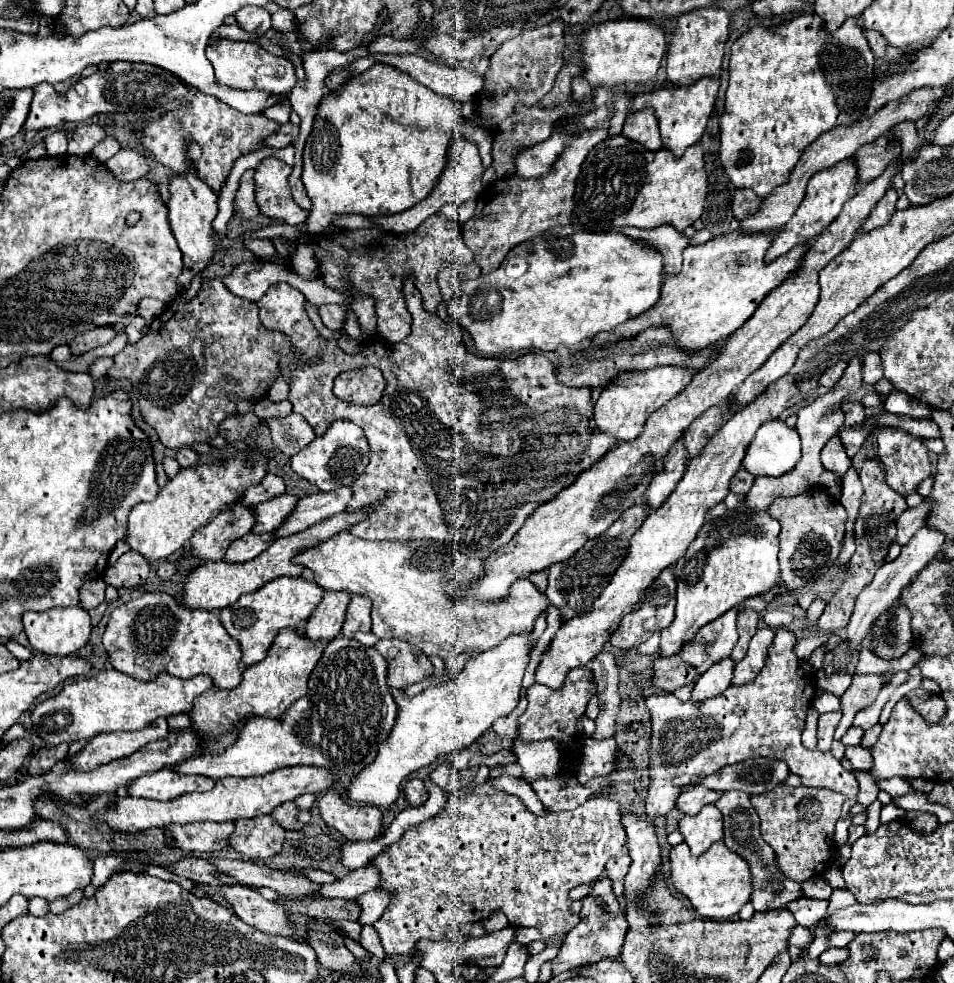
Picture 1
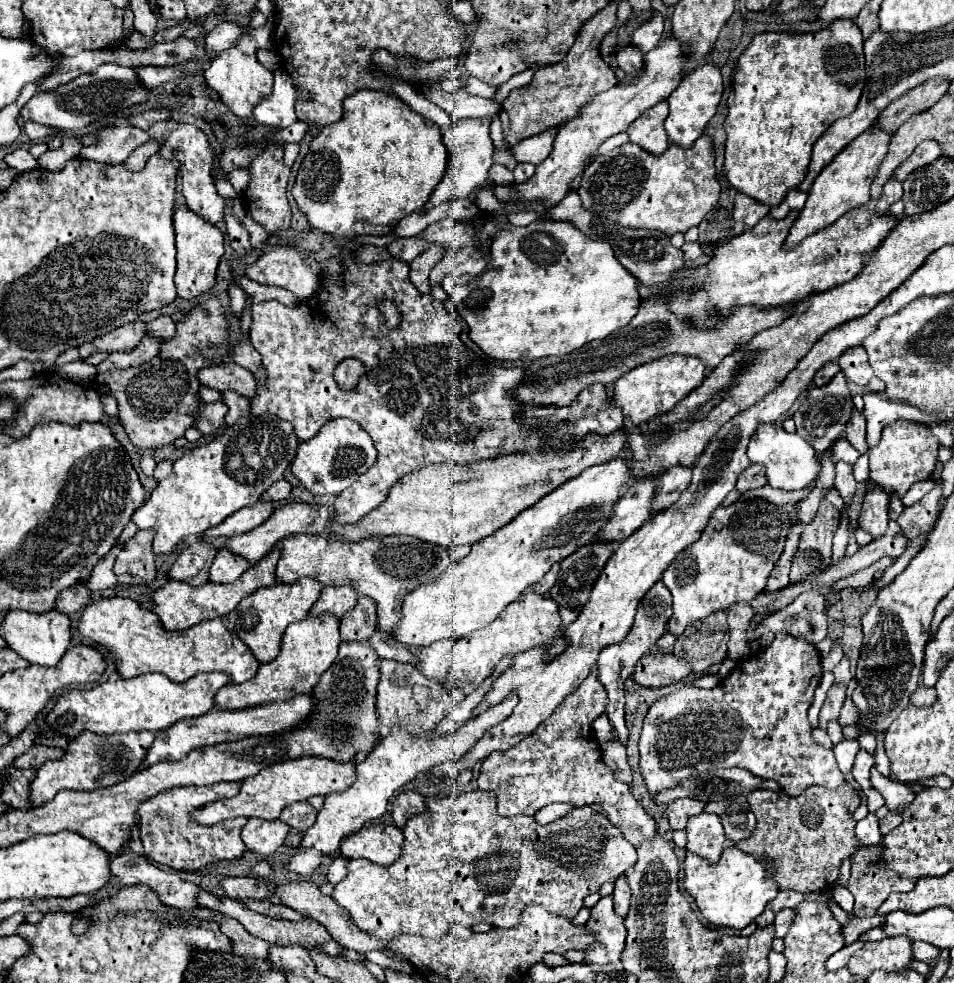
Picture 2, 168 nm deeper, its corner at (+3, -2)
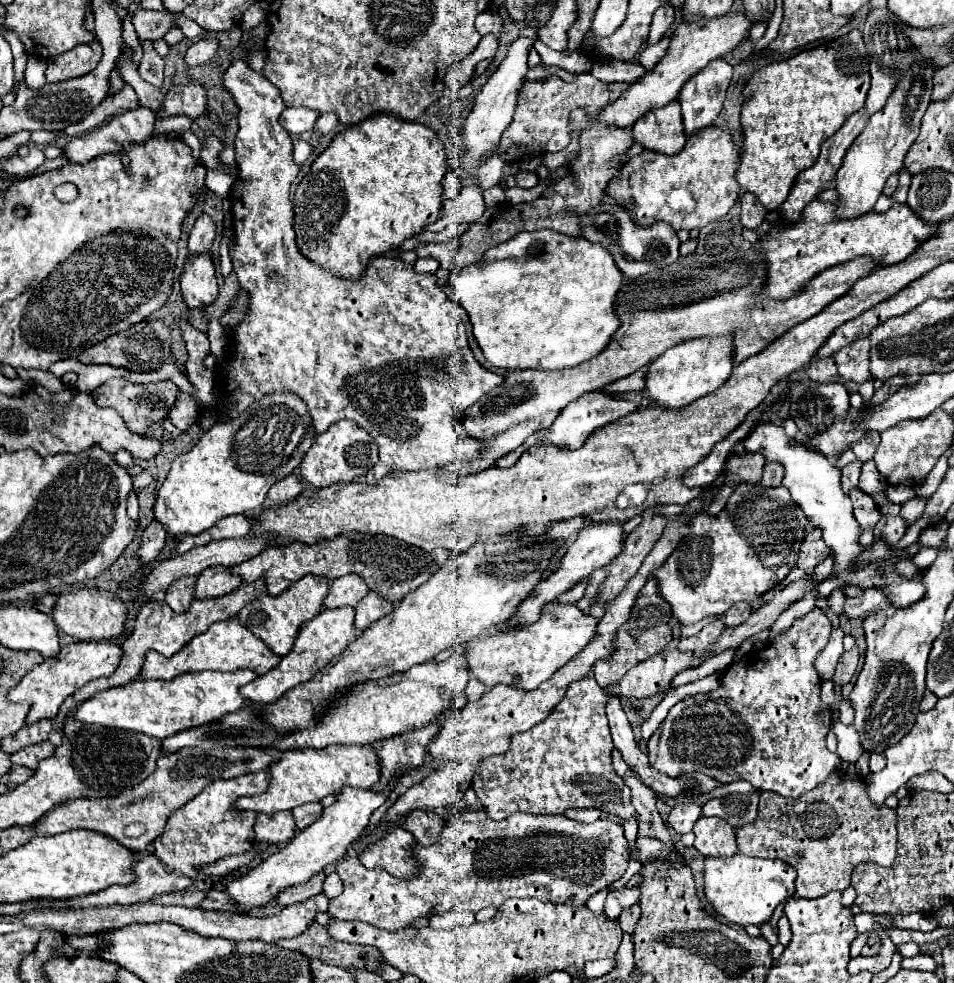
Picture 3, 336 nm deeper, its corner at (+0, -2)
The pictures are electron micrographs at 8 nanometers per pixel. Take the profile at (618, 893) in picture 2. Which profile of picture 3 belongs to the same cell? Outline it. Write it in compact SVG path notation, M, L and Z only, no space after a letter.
M635 904L635 906L627 908L627 910L623 910L623 912L621 912L621 916L619 916L619 922L621 922L623 932L633 934L633 932L635 932L635 924L637 924L639 916L641 916L641 906L639 906L639 904Z

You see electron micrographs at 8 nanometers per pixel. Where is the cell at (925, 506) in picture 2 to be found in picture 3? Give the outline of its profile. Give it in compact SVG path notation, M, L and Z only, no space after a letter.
M887 516L887 524L881 532L881 538L877 538L877 540L883 540L887 544L897 544L905 536L905 530L907 530L907 526L901 516Z

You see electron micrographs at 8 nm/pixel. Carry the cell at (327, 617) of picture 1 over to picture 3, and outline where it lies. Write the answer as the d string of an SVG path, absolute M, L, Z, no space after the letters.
M347 574L343 578L337 578L331 582L331 590L325 598L327 608L337 608L337 606L357 606L359 600L367 596L369 588L357 574Z

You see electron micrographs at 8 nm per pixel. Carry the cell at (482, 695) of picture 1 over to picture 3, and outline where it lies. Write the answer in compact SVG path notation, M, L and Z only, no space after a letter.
M343 788L343 792L337 796L337 802L333 806L325 808L323 816L315 824L307 826L285 848L271 854L259 866L249 870L245 876L233 880L225 888L229 898L235 902L235 908L231 912L241 912L241 908L243 908L243 912L249 912L253 908L267 906L267 904L275 902L279 892L283 892L285 888L305 884L313 874L321 872L327 864L341 860L345 856L349 844L353 844L359 838L363 828L369 824L371 814L387 800L387 796L389 796L387 790L383 794L375 794L371 790Z

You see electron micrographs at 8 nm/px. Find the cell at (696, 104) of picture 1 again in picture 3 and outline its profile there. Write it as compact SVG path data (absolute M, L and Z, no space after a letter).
M713 60L699 74L687 80L687 84L683 84L677 102L683 110L683 126L687 136L715 122L723 108L731 76L733 66L729 62Z

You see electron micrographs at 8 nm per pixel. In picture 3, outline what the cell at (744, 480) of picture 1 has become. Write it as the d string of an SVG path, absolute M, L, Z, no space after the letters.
M767 462L763 468L761 484L763 486L781 486L781 480L783 480L783 466L775 462Z

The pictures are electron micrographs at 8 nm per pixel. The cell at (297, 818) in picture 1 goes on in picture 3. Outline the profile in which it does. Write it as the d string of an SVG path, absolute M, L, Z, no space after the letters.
M315 802L315 804L303 804L303 806L297 806L293 810L293 816L295 816L297 828L305 830L309 824L313 824L315 820L319 820L319 816L323 816L323 806L319 802Z

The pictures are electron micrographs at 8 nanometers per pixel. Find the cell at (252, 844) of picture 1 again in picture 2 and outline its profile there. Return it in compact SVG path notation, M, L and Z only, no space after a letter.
M250 818L242 828L242 840L246 850L260 856L272 856L284 844L288 830L290 828L282 820L268 822L262 818Z

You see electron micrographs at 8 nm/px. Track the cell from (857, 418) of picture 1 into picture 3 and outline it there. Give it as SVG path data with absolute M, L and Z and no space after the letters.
M869 432L869 434L865 434L865 438L857 446L853 446L853 452L861 462L869 462L869 460L873 460L877 446L879 446L879 434Z

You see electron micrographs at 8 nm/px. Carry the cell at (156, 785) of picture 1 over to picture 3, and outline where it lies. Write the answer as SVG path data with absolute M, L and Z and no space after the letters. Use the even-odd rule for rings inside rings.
M261 770L255 774L237 776L233 780L219 780L209 784L199 796L189 800L183 808L171 814L161 836L153 840L155 856L171 870L195 878L197 868L213 864L215 860L231 854L241 854L253 848L255 834L253 824L257 812L241 812L235 808L235 800L241 796L255 796L265 792L269 786L269 772ZM247 816L247 818L245 818Z

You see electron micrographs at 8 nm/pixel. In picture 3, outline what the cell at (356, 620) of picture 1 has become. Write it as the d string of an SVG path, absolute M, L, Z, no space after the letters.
M369 592L361 602L359 606L355 608L357 610L357 616L355 616L355 624L357 624L357 630L365 630L369 624L377 622L379 618L387 616L393 612L393 604L389 600L383 600L377 592Z

